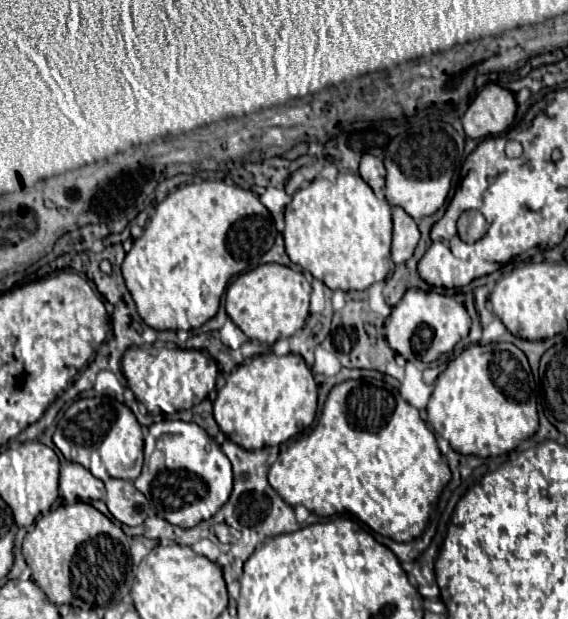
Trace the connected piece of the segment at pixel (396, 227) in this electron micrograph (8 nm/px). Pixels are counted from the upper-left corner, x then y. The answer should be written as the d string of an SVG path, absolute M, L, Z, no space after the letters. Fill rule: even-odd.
M393 206L391 210L393 210L391 258L395 264L403 264L415 252L415 246L419 242L419 228L417 228L415 220L409 218L409 214L405 214L405 210L401 210L397 206Z

